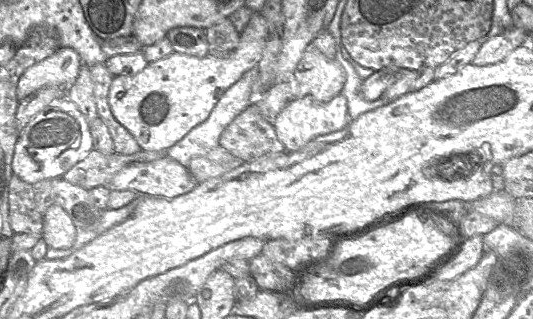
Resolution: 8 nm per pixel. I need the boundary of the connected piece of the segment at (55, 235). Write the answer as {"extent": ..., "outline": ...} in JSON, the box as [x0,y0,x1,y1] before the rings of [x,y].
{"extent":[42,205,77,249],"outline":[[[60,205],[50,206],[43,218],[42,238],[48,248],[68,249],[73,246],[77,230],[67,212]]]}

